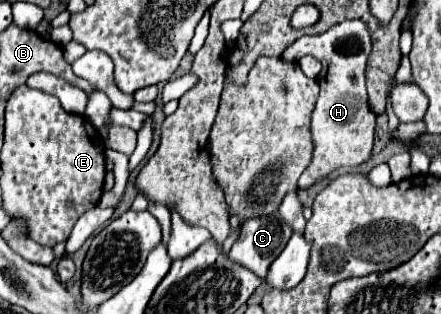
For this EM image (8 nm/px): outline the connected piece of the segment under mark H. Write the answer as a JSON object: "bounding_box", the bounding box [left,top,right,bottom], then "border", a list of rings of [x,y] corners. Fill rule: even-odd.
{"bounding_box":[281,20,376,188],"border":[[[344,20],[320,36],[302,36],[283,52],[281,58],[286,62],[297,62],[305,54],[312,54],[322,62],[322,72],[318,76],[320,96],[312,112],[314,158],[298,180],[300,188],[312,188],[316,180],[338,168],[356,168],[370,160],[376,126],[376,114],[368,106],[364,84],[370,52],[370,30],[368,24],[360,20]]]}

